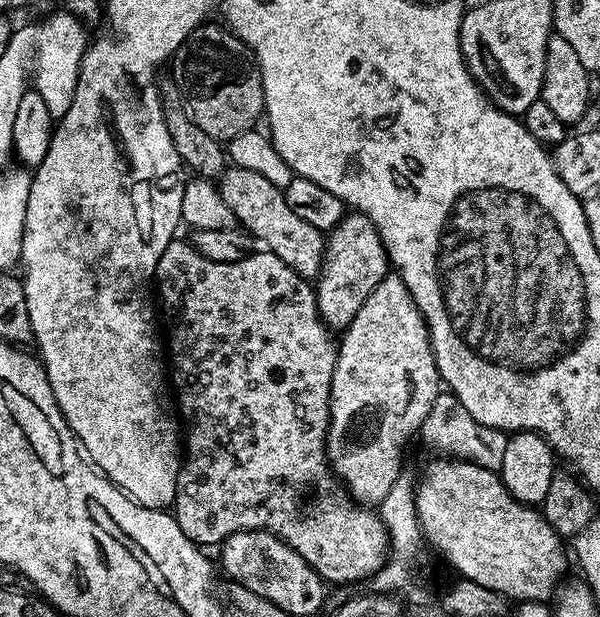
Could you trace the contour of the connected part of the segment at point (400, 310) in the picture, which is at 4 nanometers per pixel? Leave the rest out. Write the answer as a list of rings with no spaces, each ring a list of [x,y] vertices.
[[[388,275],[365,299],[361,311],[342,330],[337,345],[333,383],[329,399],[329,427],[327,428],[327,463],[336,478],[347,484],[346,492],[358,504],[375,507],[385,499],[389,487],[405,468],[403,448],[411,436],[420,432],[433,401],[441,392],[441,378],[435,366],[435,352],[431,346],[431,332],[415,305],[409,287],[402,277]]]

